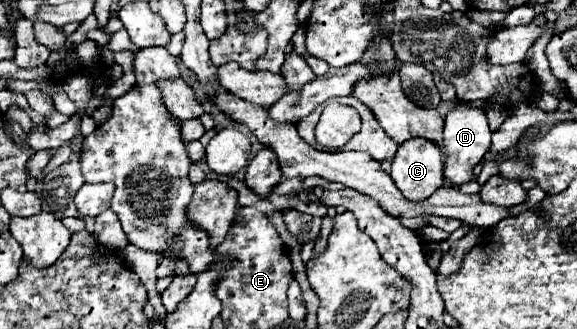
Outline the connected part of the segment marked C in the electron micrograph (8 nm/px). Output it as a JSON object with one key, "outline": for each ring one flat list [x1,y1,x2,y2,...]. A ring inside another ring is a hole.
{"outline":[[409,138,407,142,399,144,397,154,393,158,391,178,407,200,425,200,425,198,429,198,437,188,441,188,445,184,441,146,437,142,429,142,427,138]]}

